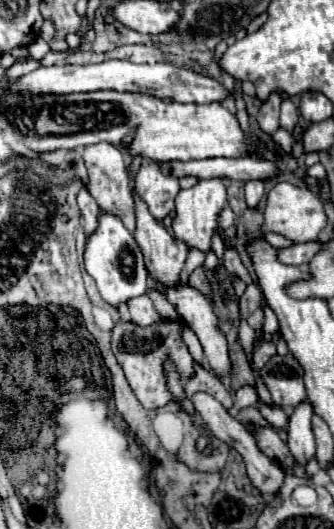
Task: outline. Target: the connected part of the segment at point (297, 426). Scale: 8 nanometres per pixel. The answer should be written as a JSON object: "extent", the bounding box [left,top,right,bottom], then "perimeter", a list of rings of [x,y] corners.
{"extent":[288,402,316,466],"perimeter":[[[300,402],[292,410],[290,422],[288,422],[288,448],[302,466],[316,454],[314,434],[310,426],[312,414],[314,414],[312,406],[308,402]]]}

